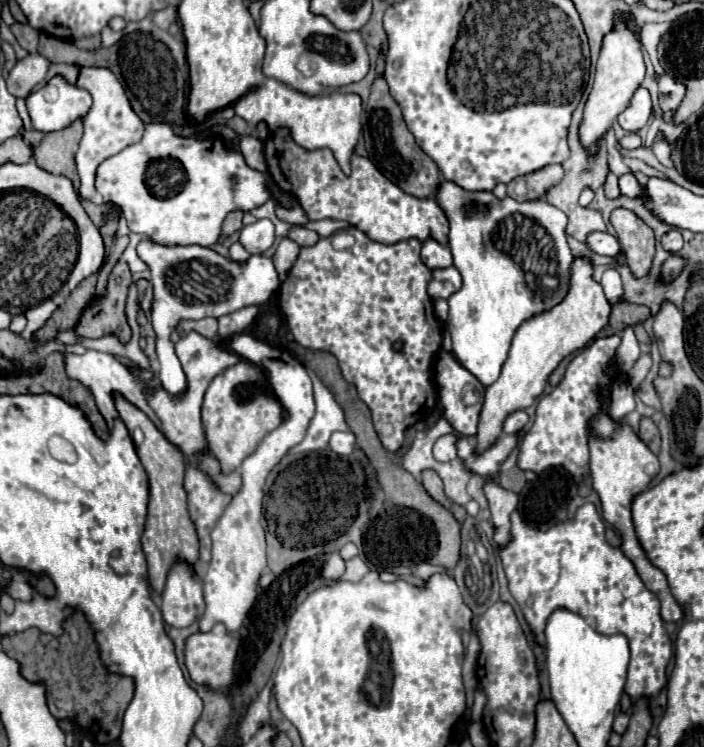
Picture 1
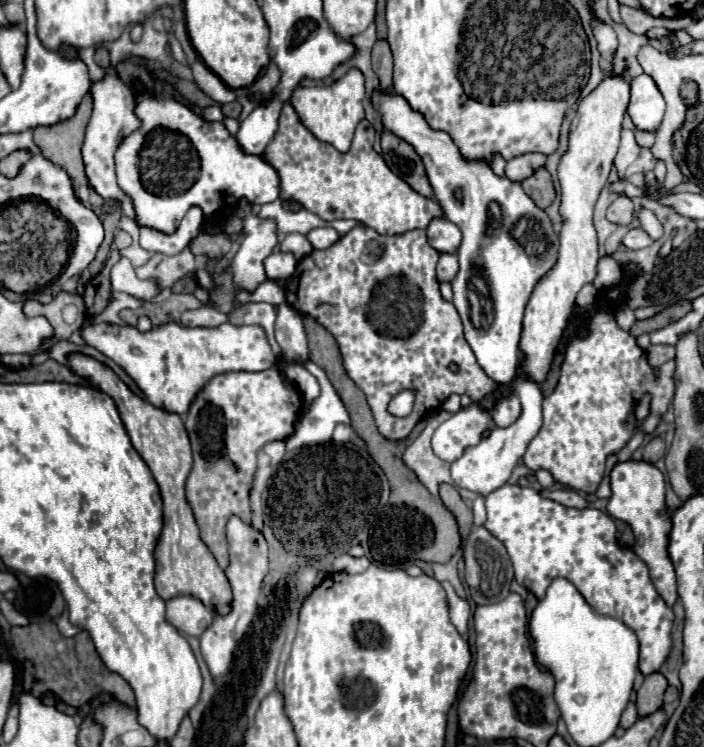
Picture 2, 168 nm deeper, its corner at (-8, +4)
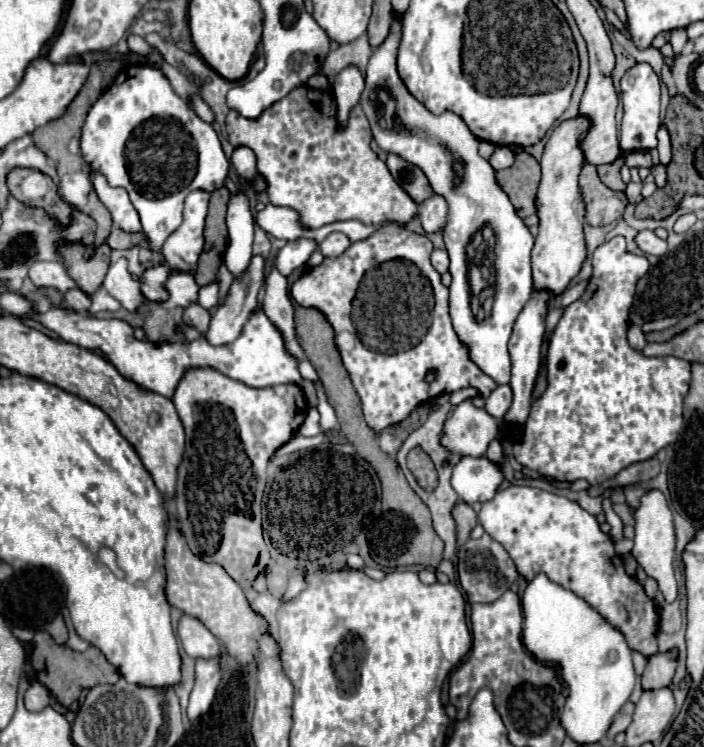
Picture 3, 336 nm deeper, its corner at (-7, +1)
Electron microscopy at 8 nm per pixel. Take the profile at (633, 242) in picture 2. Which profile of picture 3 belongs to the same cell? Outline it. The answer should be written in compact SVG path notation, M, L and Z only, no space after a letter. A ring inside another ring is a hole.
M641 230L641 232L637 232L635 244L637 244L637 248L639 248L641 252L645 252L645 254L659 254L659 256L661 256L661 254L667 252L667 242L661 240L661 238L657 238L651 230Z

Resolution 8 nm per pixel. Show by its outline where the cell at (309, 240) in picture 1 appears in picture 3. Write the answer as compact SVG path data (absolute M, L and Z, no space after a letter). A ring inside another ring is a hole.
M333 232L323 242L319 242L319 252L323 256L341 256L349 244L351 244L351 240L345 234Z

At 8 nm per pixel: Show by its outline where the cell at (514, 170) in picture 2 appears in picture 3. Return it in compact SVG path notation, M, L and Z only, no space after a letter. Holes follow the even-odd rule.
M497 146L497 148L495 148L495 154L489 158L489 162L491 162L491 166L493 166L495 170L511 168L513 162L515 162L515 152L513 152L511 148L501 148L501 146Z

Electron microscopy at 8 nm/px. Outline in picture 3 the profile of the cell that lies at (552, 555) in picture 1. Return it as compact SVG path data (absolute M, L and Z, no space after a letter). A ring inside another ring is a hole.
M509 486L483 504L479 522L485 532L507 550L517 572L527 582L539 572L549 574L553 582L579 594L611 624L619 626L631 650L641 652L645 658L659 652L657 636L661 630L661 616L657 614L655 600L645 594L643 584L635 576L625 572L611 536L601 530L593 514L565 496L531 486Z

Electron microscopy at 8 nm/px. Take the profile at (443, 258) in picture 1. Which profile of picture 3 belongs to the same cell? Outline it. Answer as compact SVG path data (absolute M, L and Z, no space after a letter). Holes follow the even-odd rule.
M431 196L427 202L419 204L419 220L427 234L439 232L447 224L447 202L439 196Z

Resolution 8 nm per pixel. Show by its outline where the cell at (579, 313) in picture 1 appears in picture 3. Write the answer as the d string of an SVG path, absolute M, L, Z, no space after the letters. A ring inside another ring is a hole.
M577 114L569 120L563 120L551 134L545 154L541 158L541 184L537 192L537 214L539 214L539 234L531 252L533 264L533 286L535 290L551 292L553 296L561 296L569 282L579 274L585 258L585 200L579 186L579 176L585 166L583 140L587 130L591 128L591 118L585 114Z

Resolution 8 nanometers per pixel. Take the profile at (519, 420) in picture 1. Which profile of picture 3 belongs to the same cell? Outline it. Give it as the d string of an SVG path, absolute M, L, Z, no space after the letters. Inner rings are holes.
M497 386L497 390L491 392L491 396L485 400L485 410L495 418L501 420L507 410L511 408L511 386Z

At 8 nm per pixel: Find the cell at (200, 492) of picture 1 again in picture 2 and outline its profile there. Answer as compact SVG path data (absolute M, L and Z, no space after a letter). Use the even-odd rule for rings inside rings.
M276 367L268 371L260 371L260 373L238 371L238 373L216 375L200 389L196 399L190 403L184 425L190 435L194 465L186 481L186 501L194 511L194 519L200 529L200 539L210 549L210 553L214 555L214 559L218 561L222 569L226 569L230 563L228 539L226 539L228 519L236 515L244 523L252 521L250 489L252 489L252 479L258 469L258 451L266 443L288 439L294 433L294 421L298 417L300 407L302 407L302 395Z

